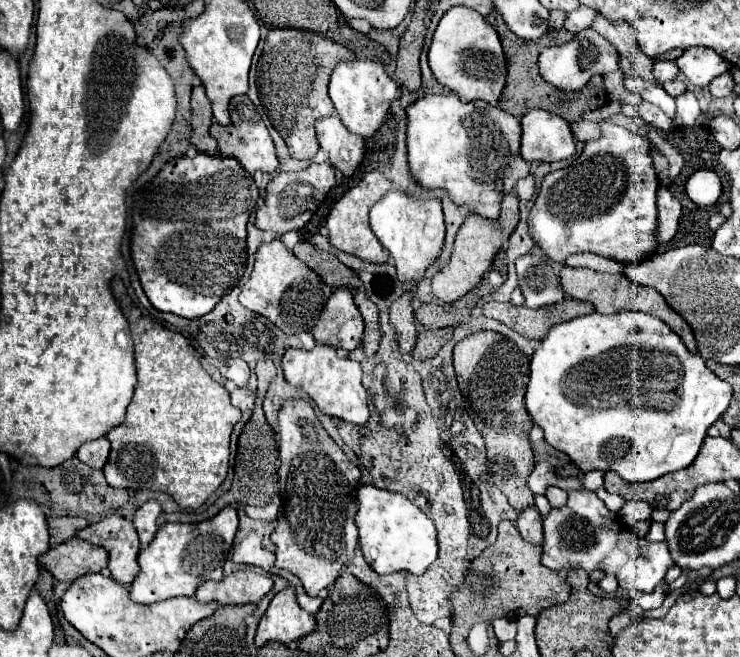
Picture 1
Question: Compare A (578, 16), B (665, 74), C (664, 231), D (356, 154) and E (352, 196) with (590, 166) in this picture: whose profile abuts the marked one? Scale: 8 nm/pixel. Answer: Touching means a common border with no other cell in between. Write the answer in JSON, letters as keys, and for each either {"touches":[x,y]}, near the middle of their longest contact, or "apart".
{"A":"apart","B":"apart","C":{"touches":[657,216]},"D":"apart","E":"apart"}

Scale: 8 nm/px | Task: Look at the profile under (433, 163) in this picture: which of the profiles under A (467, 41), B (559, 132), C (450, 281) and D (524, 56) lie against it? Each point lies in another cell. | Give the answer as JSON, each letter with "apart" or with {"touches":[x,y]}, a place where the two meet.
{"A":{"touches":[470,101]},"B":{"touches":[520,145]},"C":{"touches":[499,210]},"D":{"touches":[507,112]}}

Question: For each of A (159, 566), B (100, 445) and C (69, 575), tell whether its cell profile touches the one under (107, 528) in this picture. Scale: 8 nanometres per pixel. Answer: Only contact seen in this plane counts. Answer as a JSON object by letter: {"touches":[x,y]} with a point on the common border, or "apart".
{"A":{"touches":[138,567]},"B":"apart","C":{"touches":[96,545]}}

